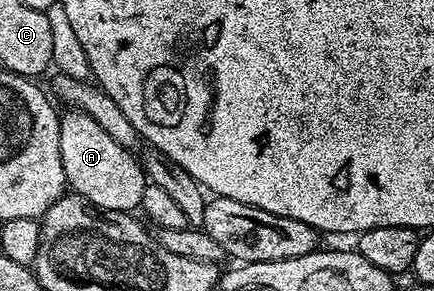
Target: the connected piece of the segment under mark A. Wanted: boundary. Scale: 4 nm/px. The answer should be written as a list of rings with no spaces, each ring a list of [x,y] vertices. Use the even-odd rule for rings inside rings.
[[[67,109],[59,116],[59,132],[61,133],[61,165],[65,169],[67,186],[74,194],[79,195],[88,203],[101,211],[134,212],[141,205],[141,193],[145,193],[149,182],[143,164],[132,152],[126,151],[89,113]]]

